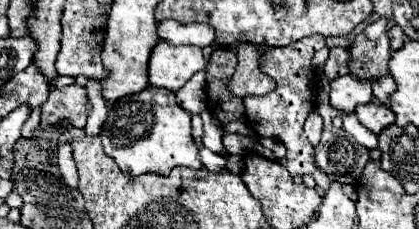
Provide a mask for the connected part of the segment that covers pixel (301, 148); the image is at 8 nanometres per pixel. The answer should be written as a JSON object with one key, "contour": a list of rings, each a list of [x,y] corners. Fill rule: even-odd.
{"contour":[[[307,36],[307,38],[303,38],[295,44],[289,44],[289,46],[269,48],[261,56],[259,68],[267,76],[275,78],[277,88],[267,96],[249,96],[243,102],[247,108],[245,116],[247,116],[247,122],[253,128],[253,132],[259,136],[265,136],[265,138],[277,138],[287,148],[285,168],[289,170],[289,174],[291,176],[309,174],[315,178],[315,184],[319,188],[327,190],[331,180],[327,178],[327,174],[323,174],[319,168],[315,168],[313,146],[307,142],[307,138],[303,134],[303,122],[309,116],[309,112],[315,108],[315,94],[317,94],[317,78],[315,78],[315,72],[311,68],[311,58],[323,46],[325,46],[323,36]]]}

